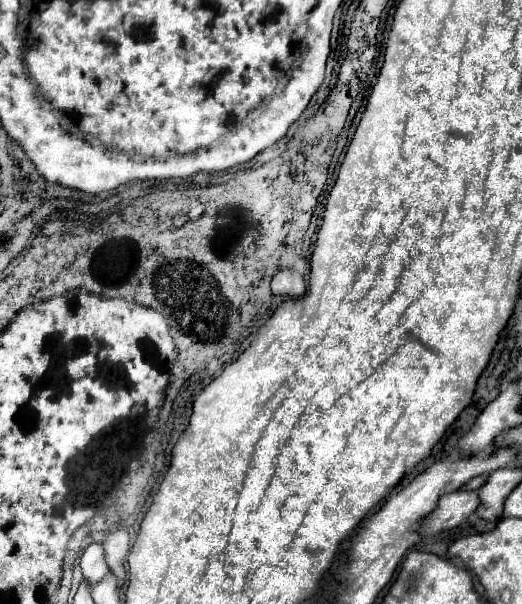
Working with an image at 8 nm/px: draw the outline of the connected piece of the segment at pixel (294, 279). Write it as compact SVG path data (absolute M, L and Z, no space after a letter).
M280 268L272 278L272 292L274 294L286 294L286 296L298 298L304 294L304 290L306 290L304 278L294 268Z

